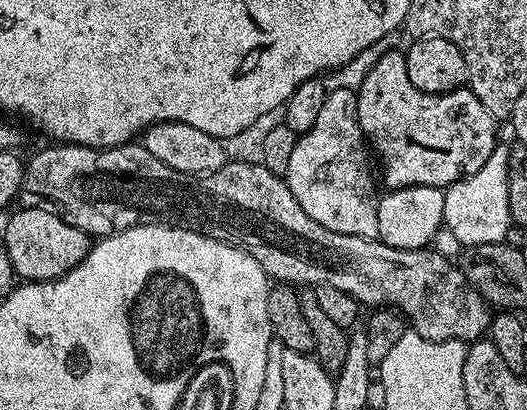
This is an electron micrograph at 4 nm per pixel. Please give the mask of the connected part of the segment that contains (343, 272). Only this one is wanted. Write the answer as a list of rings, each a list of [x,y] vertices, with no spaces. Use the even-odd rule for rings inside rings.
[[[140,141],[123,143],[117,147],[79,147],[76,143],[48,146],[52,147],[38,152],[32,160],[29,158],[25,162],[24,180],[20,186],[18,196],[19,202],[26,207],[37,207],[38,209],[46,209],[50,213],[54,213],[58,217],[62,217],[62,221],[66,225],[74,225],[74,229],[82,229],[89,237],[107,237],[116,234],[117,231],[125,231],[131,227],[140,227],[143,223],[166,223],[170,227],[185,227],[191,231],[197,231],[203,235],[221,239],[223,243],[231,243],[233,247],[240,247],[246,253],[250,253],[250,257],[254,257],[254,261],[258,261],[258,265],[262,265],[262,269],[268,276],[281,284],[301,285],[300,283],[312,283],[311,285],[319,285],[325,283],[326,285],[334,285],[334,289],[342,289],[342,293],[350,293],[350,297],[354,297],[357,303],[365,308],[366,306],[368,306],[368,309],[389,308],[402,315],[410,324],[411,330],[416,331],[421,337],[432,342],[446,342],[451,339],[475,340],[478,332],[472,328],[472,315],[486,314],[485,316],[487,316],[489,314],[489,304],[485,303],[484,298],[468,282],[467,274],[461,268],[459,271],[446,256],[439,255],[438,252],[432,251],[433,249],[425,249],[423,247],[418,249],[398,249],[380,242],[379,238],[367,239],[357,235],[334,233],[330,229],[318,225],[318,221],[314,221],[314,217],[310,217],[310,213],[306,213],[306,209],[302,209],[302,205],[298,205],[294,193],[290,193],[287,178],[270,173],[270,169],[266,169],[264,164],[259,161],[253,161],[253,163],[229,161],[225,163],[222,169],[218,169],[209,175],[187,175],[186,173],[178,173],[178,169],[170,169],[170,165],[162,165],[162,161],[158,161],[158,157],[154,157],[154,153],[150,153],[150,149],[146,149],[143,142]]]

